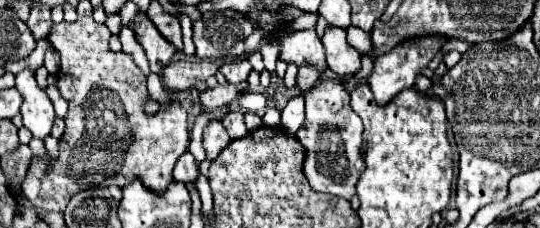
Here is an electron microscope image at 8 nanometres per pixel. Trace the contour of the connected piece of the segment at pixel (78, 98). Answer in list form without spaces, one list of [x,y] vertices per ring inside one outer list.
[[[79,16],[77,22],[53,24],[51,34],[47,36],[49,42],[51,42],[51,46],[53,46],[53,48],[59,52],[59,56],[61,56],[61,68],[59,68],[59,74],[57,74],[57,88],[59,88],[61,96],[69,102],[69,112],[67,112],[67,116],[65,116],[65,132],[63,132],[63,136],[59,138],[59,156],[57,156],[57,160],[53,162],[53,166],[51,166],[51,168],[47,166],[47,162],[51,160],[47,152],[45,152],[43,158],[33,156],[33,158],[31,158],[31,166],[29,166],[29,170],[27,170],[27,176],[25,176],[25,180],[23,180],[23,194],[25,194],[37,208],[41,208],[41,210],[63,212],[65,206],[67,206],[67,202],[71,200],[71,196],[77,194],[77,192],[81,192],[81,190],[87,190],[87,188],[93,188],[93,186],[111,186],[111,184],[115,184],[115,186],[125,186],[125,184],[133,182],[133,178],[141,178],[147,188],[151,188],[151,190],[155,190],[155,192],[163,192],[163,190],[169,186],[169,182],[173,180],[171,174],[173,174],[173,168],[175,168],[177,158],[187,150],[187,144],[189,144],[189,126],[187,126],[187,112],[185,112],[185,108],[179,104],[179,100],[171,100],[171,102],[165,104],[165,106],[161,104],[161,108],[159,108],[157,114],[147,114],[147,112],[145,112],[145,104],[151,100],[151,96],[149,96],[149,92],[147,92],[145,76],[141,74],[141,70],[137,70],[137,64],[133,62],[133,58],[129,58],[127,52],[113,52],[113,50],[109,48],[109,44],[107,44],[107,42],[109,42],[109,36],[111,36],[109,28],[97,24],[97,22],[95,22],[93,18],[89,18],[89,16]]]

